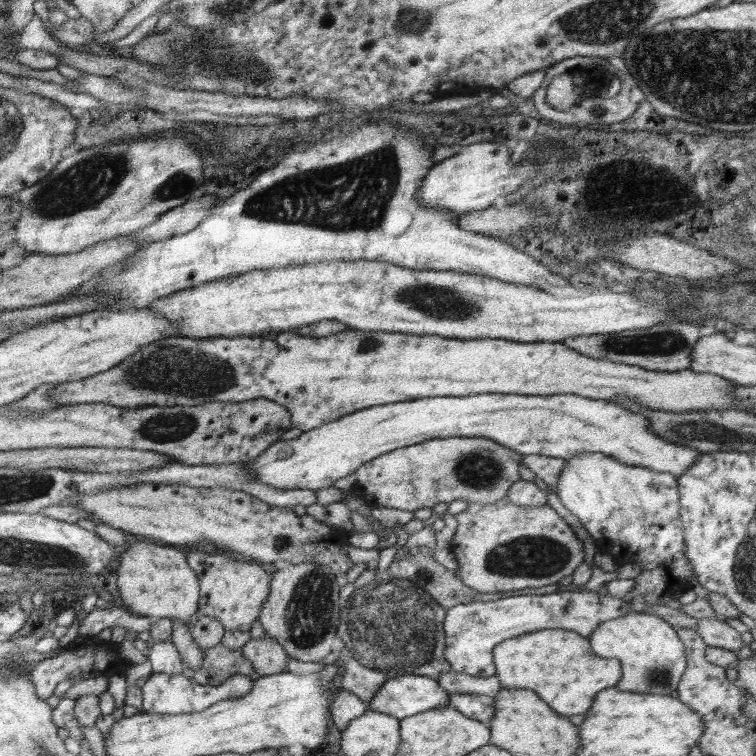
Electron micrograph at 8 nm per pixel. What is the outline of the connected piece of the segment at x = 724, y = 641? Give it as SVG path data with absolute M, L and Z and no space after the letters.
M706 617L698 619L697 622L695 632L707 646L725 648L735 653L744 646L741 634L726 621L717 620L716 617Z

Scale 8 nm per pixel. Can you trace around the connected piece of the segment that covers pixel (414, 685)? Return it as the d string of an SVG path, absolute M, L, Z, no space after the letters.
M405 674L388 677L376 691L370 710L402 721L404 718L450 706L450 697L437 679Z

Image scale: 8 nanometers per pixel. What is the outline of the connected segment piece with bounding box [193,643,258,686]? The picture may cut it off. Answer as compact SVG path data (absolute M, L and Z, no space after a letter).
M222 644L204 649L203 663L194 671L193 680L200 685L218 686L230 675L248 675L252 680L258 678L256 669L243 655L241 649L229 649Z

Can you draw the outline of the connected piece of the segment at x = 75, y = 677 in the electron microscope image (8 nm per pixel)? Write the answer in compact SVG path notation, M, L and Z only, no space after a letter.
M84 638L84 643L76 648L65 648L59 655L42 659L29 674L36 696L46 701L50 695L54 695L54 688L61 680L68 680L71 683L70 686L73 686L84 679L98 678L98 676L108 678L108 680L116 674L125 676L126 670L134 665L120 656L120 646L120 644L114 644L111 641L96 643L94 638Z

